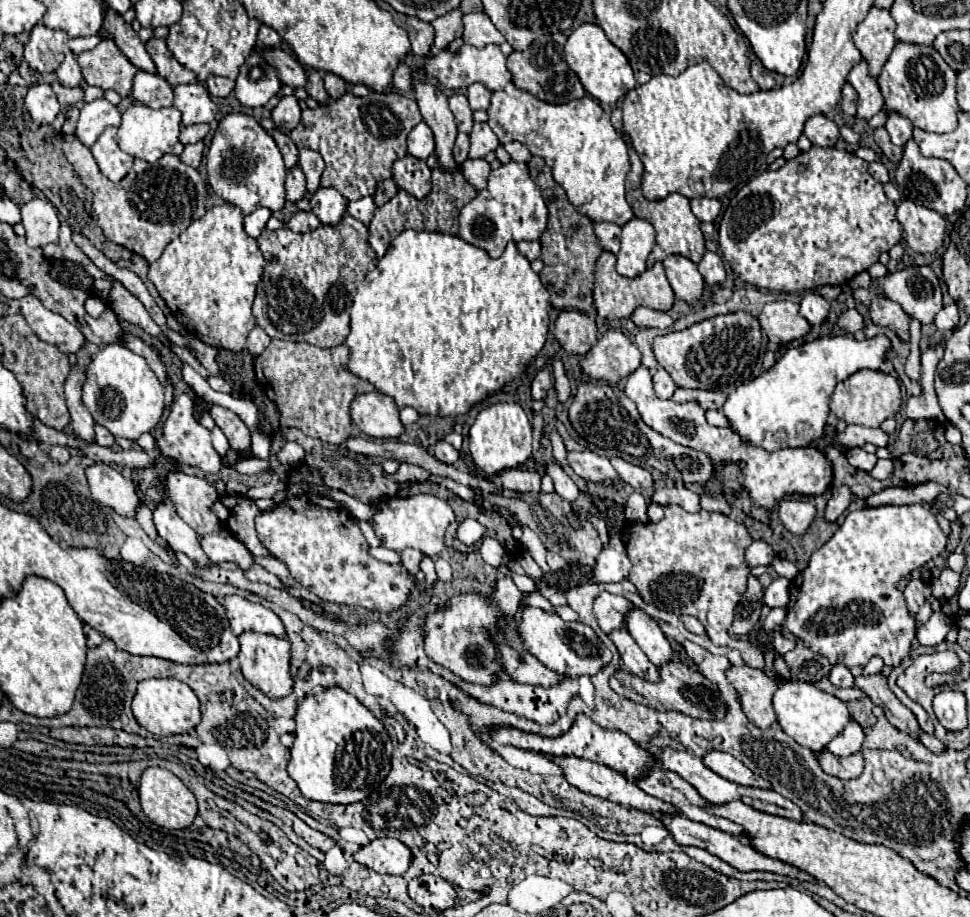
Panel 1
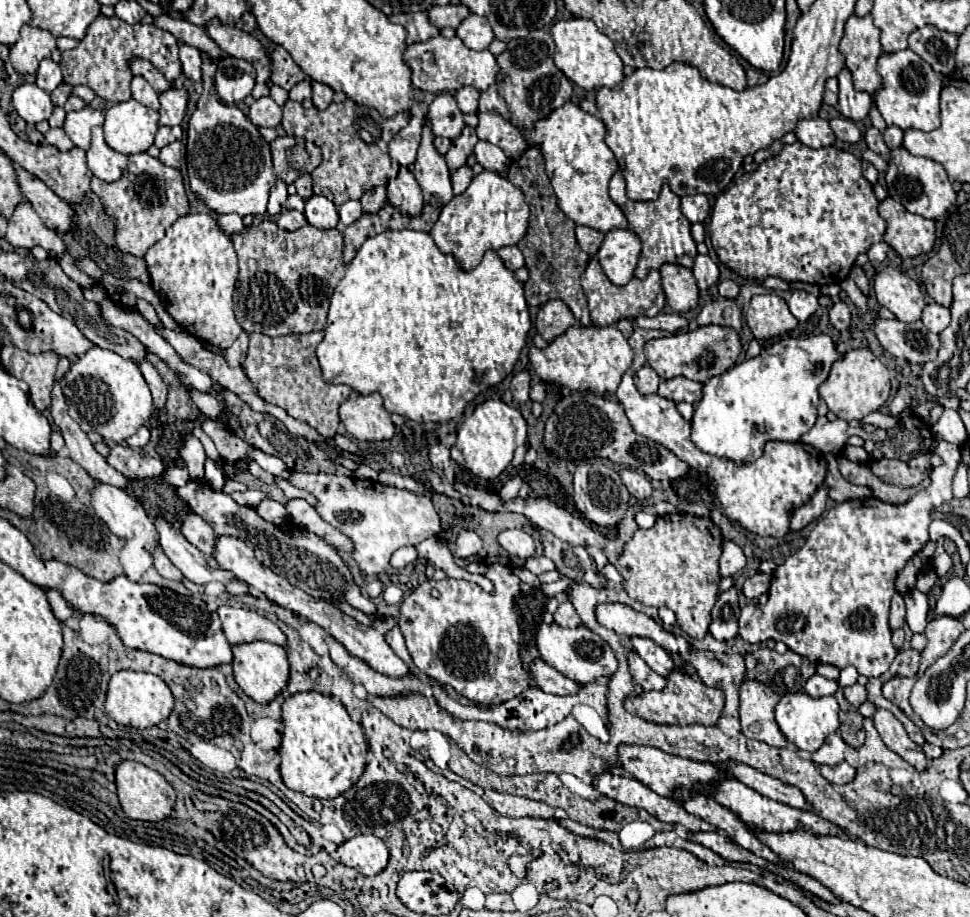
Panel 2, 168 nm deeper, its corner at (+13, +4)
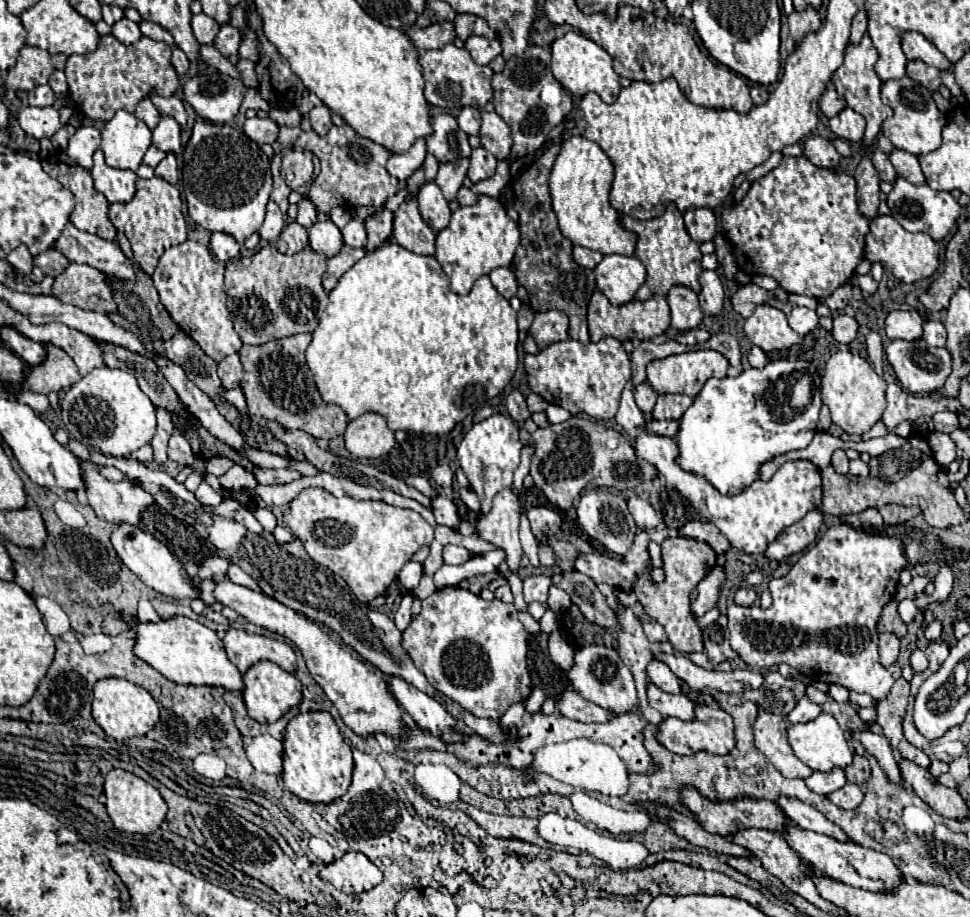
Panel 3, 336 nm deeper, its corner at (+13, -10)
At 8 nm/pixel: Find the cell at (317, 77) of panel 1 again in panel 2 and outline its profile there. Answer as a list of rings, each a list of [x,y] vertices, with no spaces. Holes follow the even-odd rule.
[[[273,46],[273,50],[269,52],[269,60],[273,64],[273,74],[271,74],[271,82],[291,90],[297,82],[305,80],[307,76],[303,74],[303,70],[293,62],[293,58],[289,56],[289,52],[283,46]]]

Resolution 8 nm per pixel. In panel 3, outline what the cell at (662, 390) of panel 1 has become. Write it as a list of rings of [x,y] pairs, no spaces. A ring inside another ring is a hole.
[[[647,382],[635,386],[635,402],[643,410],[643,414],[647,414],[647,416],[651,414],[653,406],[655,406],[655,400],[657,400],[657,392]]]

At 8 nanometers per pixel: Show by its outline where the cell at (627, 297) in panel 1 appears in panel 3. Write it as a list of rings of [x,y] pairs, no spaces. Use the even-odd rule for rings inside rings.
[[[595,290],[595,294],[591,296],[591,302],[587,306],[587,322],[589,322],[591,342],[599,342],[605,336],[613,336],[621,342],[631,340],[631,338],[651,340],[653,336],[665,334],[665,330],[669,328],[669,306],[667,306],[665,296],[659,296],[659,294],[653,294],[647,302],[631,300],[623,306],[615,306],[603,296],[601,290]]]

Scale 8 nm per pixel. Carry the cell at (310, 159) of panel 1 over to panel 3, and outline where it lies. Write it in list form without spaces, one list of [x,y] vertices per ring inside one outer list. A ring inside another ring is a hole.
[[[301,198],[299,204],[297,204],[297,208],[299,208],[299,214],[297,214],[295,222],[299,222],[299,224],[305,226],[305,228],[309,228],[309,226],[313,226],[313,224],[317,222],[317,210],[315,210],[315,206],[311,204],[309,198]]]

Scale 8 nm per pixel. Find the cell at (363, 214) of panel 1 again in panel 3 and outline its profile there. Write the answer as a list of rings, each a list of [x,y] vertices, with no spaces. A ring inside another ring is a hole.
[[[351,218],[341,232],[343,232],[345,244],[351,246],[351,248],[363,248],[363,246],[367,244],[365,226],[363,226],[363,222],[359,222],[359,220],[355,220],[355,218]]]

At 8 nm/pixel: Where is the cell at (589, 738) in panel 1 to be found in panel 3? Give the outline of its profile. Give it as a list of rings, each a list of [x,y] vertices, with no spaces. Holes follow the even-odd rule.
[[[683,786],[683,790],[679,790],[679,794],[683,794],[683,806],[691,814],[695,814],[699,818],[699,824],[703,826],[703,830],[707,830],[711,834],[727,836],[741,828],[763,828],[763,830],[781,832],[783,826],[787,824],[787,818],[783,816],[781,808],[769,800],[743,798],[743,802],[735,802],[735,798],[733,798],[731,802],[707,802],[707,798],[703,798],[703,794],[699,794],[699,790],[695,790],[695,786]]]

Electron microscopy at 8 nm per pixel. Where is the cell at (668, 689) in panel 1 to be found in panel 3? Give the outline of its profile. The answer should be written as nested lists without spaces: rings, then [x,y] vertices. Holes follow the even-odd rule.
[[[695,706],[695,718],[691,722],[679,720],[679,718],[665,718],[659,724],[657,730],[659,742],[675,752],[675,754],[693,754],[699,750],[707,750],[713,754],[727,754],[735,746],[735,736],[733,736],[733,720],[731,716],[721,710],[721,708],[711,708],[711,706]]]

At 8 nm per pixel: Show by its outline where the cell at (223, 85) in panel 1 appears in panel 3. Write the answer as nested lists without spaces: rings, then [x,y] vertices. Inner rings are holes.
[[[173,46],[171,64],[173,64],[173,68],[177,70],[177,74],[179,74],[179,76],[185,76],[185,74],[187,74],[187,70],[189,70],[189,60],[187,60],[185,52],[183,52],[181,48],[177,48],[177,46]]]

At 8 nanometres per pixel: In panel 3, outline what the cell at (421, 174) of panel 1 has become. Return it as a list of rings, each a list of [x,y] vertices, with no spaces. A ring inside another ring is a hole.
[[[415,198],[405,200],[395,210],[393,238],[403,248],[407,248],[407,250],[411,250],[415,254],[429,254],[429,256],[433,256],[433,252],[435,252],[435,234],[423,222]]]

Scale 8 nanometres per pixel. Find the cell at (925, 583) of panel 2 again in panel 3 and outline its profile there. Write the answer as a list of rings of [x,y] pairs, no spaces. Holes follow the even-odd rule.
[[[901,600],[899,602],[899,616],[909,624],[917,614],[917,606],[913,600]]]

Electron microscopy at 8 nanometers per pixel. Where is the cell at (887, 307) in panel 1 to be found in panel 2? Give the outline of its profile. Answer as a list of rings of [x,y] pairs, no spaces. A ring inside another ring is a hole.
[[[877,318],[875,334],[889,354],[909,364],[931,362],[939,352],[939,336],[929,332],[921,320],[905,324],[895,318]]]

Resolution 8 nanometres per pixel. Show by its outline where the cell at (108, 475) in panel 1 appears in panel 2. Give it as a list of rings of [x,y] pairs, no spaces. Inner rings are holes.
[[[97,484],[93,490],[93,508],[97,516],[119,538],[139,538],[149,554],[159,546],[159,534],[143,506],[125,490]]]

